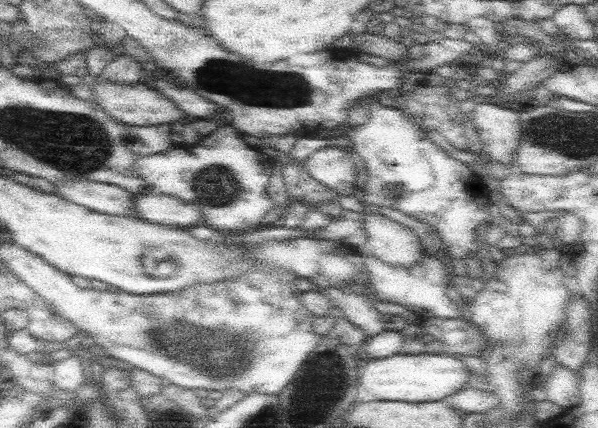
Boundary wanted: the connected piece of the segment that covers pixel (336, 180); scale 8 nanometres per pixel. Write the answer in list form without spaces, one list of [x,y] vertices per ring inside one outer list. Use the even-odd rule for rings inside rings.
[[[329,145],[314,152],[305,161],[308,173],[339,195],[352,196],[357,187],[357,167],[352,152]]]

